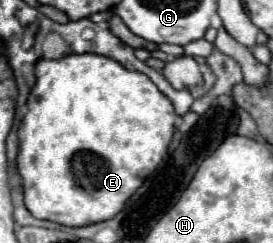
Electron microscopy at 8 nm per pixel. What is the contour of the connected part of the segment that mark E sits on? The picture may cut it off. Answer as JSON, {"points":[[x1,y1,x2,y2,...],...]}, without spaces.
{"points":[[71,53,61,59,39,59,35,65,35,75,37,75,37,83,29,95,29,101,27,101,29,111,23,117,21,127,18,127,17,131,19,139,17,170,23,179,25,207,37,219,47,219,47,221,67,225,67,227,83,227,83,225,113,219,125,207,129,197,143,185,143,179,151,171,155,171,155,167,161,163,163,155,167,153,167,147,169,147,171,137,175,133,175,117,177,117,171,101,153,85,153,81,147,75,143,75,139,71,129,71,121,63,117,63,115,59,103,57,103,55,93,55,93,53,83,53,83,55]]}

